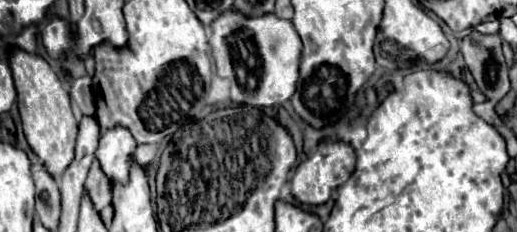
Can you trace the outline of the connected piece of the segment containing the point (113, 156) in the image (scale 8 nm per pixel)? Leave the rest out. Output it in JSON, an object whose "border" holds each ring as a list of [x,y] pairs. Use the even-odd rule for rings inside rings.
{"border":[[[121,128],[107,130],[101,136],[95,158],[101,164],[101,170],[111,184],[129,182],[129,170],[133,164],[135,148],[137,148],[137,142],[133,142],[133,136],[129,134],[129,130],[121,130]]]}

